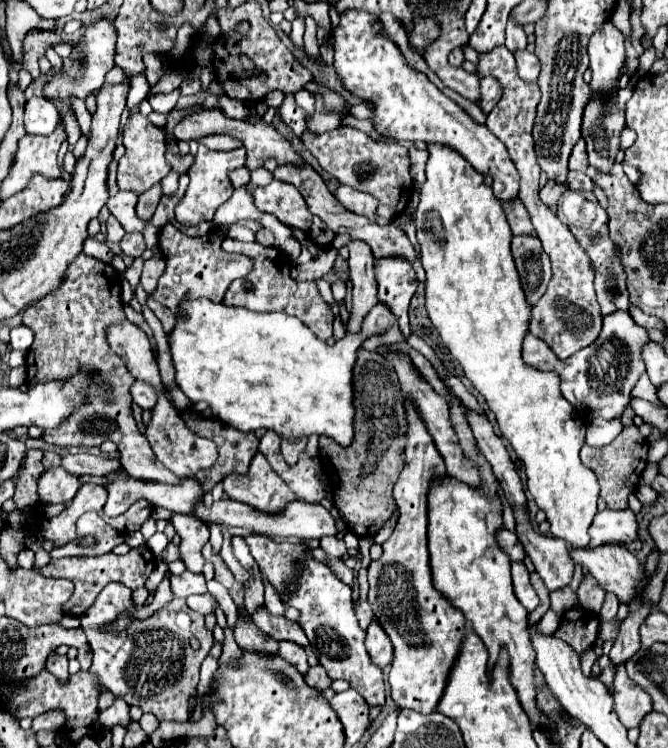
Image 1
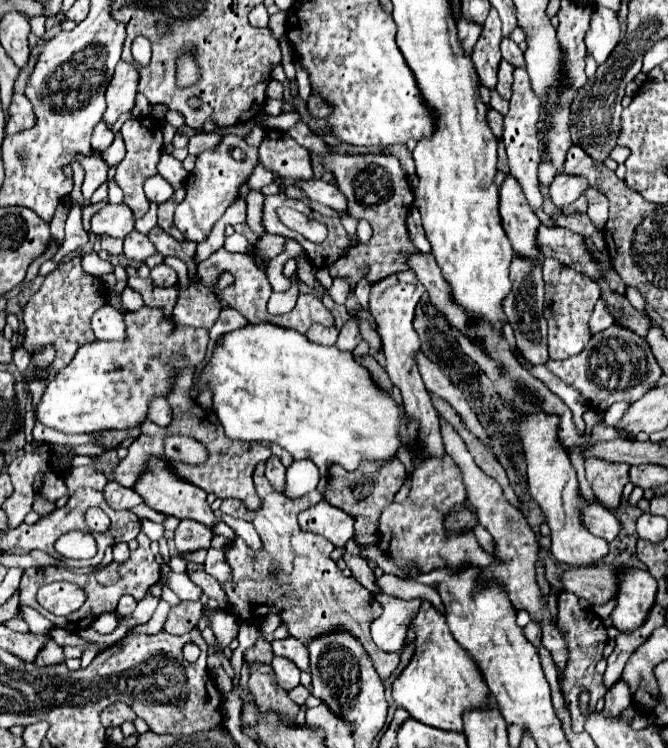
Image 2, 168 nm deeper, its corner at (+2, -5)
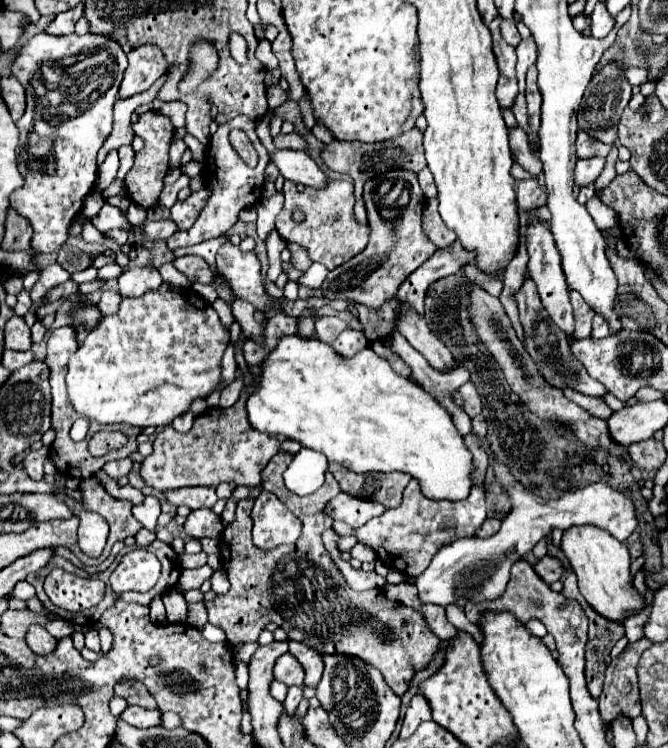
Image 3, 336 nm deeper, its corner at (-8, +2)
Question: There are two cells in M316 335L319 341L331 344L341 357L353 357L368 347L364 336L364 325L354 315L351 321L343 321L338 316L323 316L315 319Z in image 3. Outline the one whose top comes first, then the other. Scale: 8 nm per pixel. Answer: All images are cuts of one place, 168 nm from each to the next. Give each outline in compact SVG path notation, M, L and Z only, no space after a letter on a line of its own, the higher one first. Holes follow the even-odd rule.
M354 315L351 321L343 321L338 316L323 316L315 319L316 335L319 341L323 341L326 344L331 344L338 338L338 335L342 331L353 330L364 332L364 325L360 319Z
M347 330L342 331L338 338L331 343L331 347L341 357L353 357L359 351L368 347L368 342L364 332Z

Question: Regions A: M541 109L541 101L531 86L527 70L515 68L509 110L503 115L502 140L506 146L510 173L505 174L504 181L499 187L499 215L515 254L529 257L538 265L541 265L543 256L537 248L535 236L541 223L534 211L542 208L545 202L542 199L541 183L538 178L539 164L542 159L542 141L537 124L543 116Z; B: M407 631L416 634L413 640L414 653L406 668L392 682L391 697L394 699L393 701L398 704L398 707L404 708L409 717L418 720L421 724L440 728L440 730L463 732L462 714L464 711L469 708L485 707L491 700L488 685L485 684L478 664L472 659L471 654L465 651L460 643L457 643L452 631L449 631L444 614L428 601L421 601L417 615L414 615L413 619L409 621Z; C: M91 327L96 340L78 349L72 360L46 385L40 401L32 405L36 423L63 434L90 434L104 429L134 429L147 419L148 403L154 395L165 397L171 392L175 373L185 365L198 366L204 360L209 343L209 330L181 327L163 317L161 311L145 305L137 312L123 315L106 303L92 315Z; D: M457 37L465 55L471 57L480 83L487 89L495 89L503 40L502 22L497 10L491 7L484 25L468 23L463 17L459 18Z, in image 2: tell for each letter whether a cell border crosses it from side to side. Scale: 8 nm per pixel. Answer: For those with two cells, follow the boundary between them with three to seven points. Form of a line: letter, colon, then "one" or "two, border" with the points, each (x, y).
A: two, border (509, 174), (518, 182), (523, 191), (524, 199), (533, 211)
B: one
C: two, border (123, 315), (127, 336), (124, 341), (96, 340)
D: two, border (481, 25), (481, 30), (470, 56)

